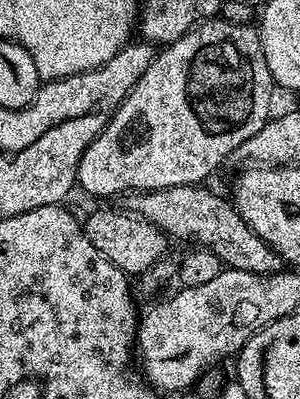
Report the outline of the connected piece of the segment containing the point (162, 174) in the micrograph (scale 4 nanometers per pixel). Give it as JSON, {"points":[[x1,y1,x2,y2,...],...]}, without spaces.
{"points":[[208,18,196,24,185,35,166,45,156,55,155,60,149,66,149,70,145,70,145,74,141,74,137,86,133,86,133,90,123,99,119,109,111,115,111,121,103,127,103,132,97,134,97,138,85,150,85,154,79,163,79,175,77,177,77,184,80,189,83,187,91,196,119,196,122,192,128,191,127,193,130,193,132,190,152,192,162,188,185,186,186,184,202,185,206,181,203,179,206,176,213,175,226,162,227,156,234,157,245,141,253,138,253,134,257,134,257,130,261,130,267,124,269,117,272,115,271,88,273,89,273,81,269,66,265,66,265,54,261,50,259,33,252,25,250,28,247,24,234,24,231,20,223,19]]}

